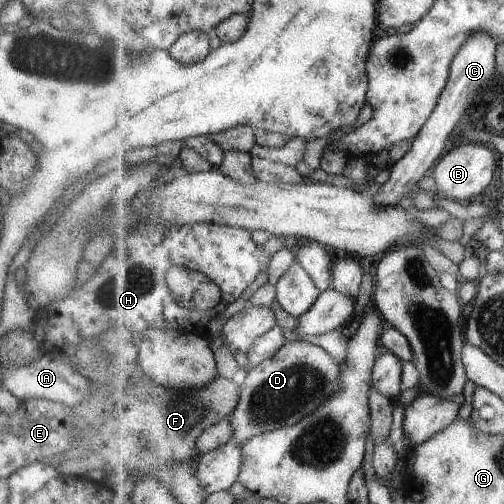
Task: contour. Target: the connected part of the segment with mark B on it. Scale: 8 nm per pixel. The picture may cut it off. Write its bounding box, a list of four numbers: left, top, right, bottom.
[432,142,499,200]

